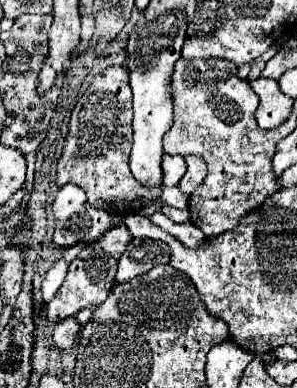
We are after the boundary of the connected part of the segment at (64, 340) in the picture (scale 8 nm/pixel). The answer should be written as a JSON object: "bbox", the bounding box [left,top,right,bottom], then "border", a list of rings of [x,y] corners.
{"bbox":[53,318,81,350],"border":[[[65,318],[63,322],[59,322],[53,328],[53,342],[57,344],[57,348],[67,350],[67,348],[73,346],[79,332],[81,332],[81,326],[77,324],[77,320],[75,318]]]}

